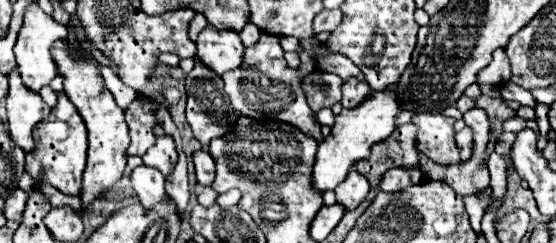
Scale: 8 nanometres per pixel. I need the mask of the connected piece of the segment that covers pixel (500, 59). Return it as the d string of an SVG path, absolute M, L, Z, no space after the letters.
M498 48L494 52L494 58L492 62L478 72L476 76L476 84L494 84L494 86L502 86L510 82L510 62L508 62L508 56L504 54L502 48Z

